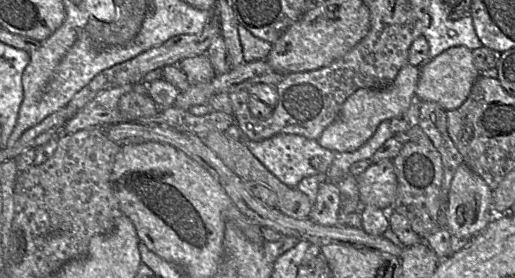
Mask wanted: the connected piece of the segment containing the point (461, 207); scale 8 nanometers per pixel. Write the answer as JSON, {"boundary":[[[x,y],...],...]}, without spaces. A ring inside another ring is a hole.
{"boundary":[[[464,164],[460,165],[451,181],[448,208],[445,214],[445,228],[458,238],[472,239],[495,217],[492,207],[493,190],[477,174]]]}

